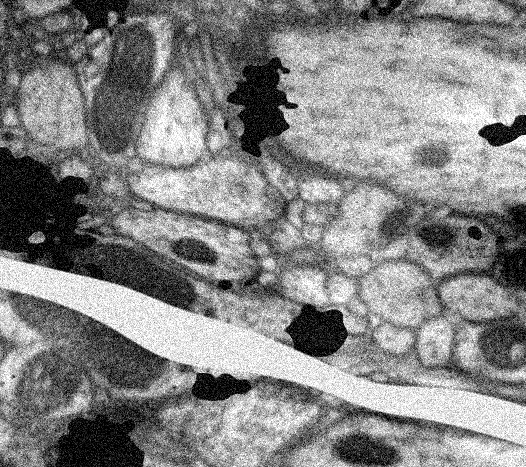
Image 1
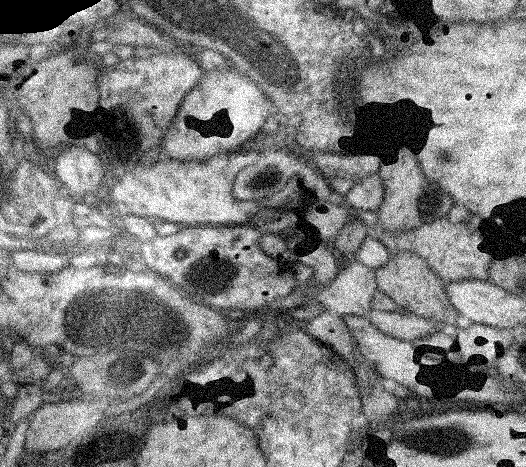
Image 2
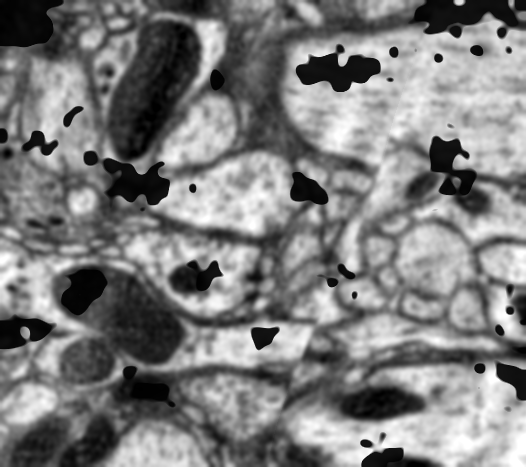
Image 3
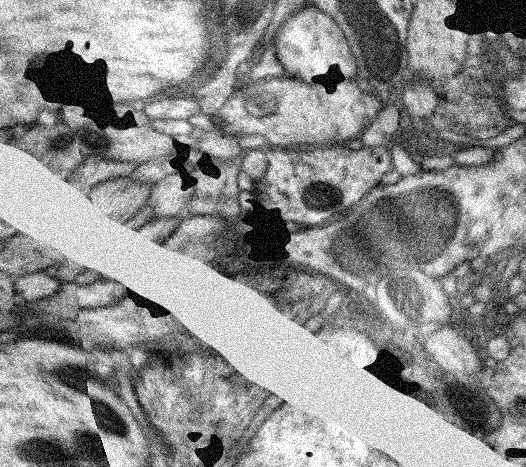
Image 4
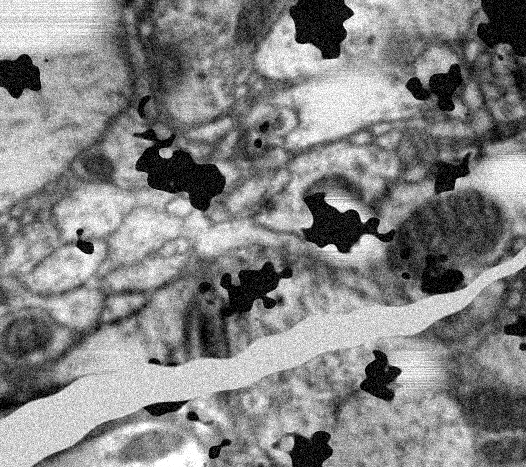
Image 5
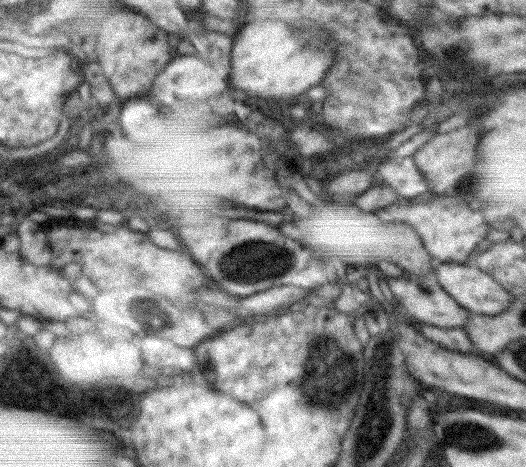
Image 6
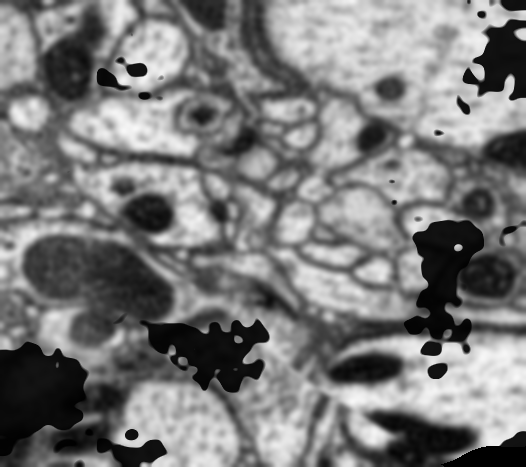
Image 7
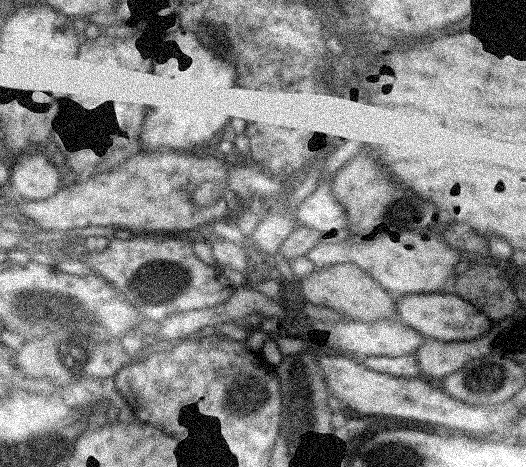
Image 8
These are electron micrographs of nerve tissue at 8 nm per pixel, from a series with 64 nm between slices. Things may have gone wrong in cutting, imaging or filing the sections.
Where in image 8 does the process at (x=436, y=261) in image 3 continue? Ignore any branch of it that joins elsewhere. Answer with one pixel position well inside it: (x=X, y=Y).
(x=343, y=288)

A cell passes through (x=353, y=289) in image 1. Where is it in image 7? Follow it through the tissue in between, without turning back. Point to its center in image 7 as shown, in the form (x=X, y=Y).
(x=294, y=227)

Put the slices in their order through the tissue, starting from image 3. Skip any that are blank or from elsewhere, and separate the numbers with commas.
3, 1, 4, 7, 2, 5, 8, 6

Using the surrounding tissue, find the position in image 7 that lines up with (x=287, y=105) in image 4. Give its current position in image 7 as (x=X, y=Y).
(x=177, y=119)

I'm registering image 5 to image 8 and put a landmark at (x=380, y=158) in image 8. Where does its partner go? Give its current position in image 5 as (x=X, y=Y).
(x=99, y=108)

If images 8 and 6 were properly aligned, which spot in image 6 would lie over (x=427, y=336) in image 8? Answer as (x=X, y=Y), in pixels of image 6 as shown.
(x=460, y=307)

